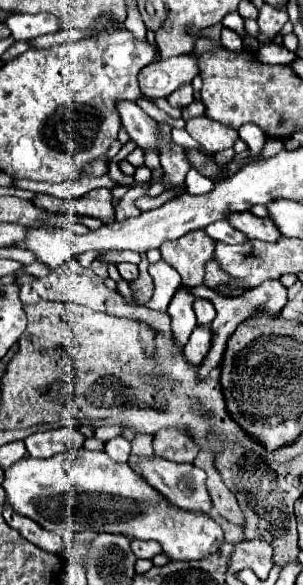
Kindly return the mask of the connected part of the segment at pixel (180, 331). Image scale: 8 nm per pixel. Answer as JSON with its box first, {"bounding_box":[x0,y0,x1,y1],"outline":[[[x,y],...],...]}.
{"bounding_box":[168,289,196,347],"outline":[[[178,289],[176,295],[174,295],[172,301],[170,301],[168,315],[170,315],[170,319],[172,319],[172,337],[174,337],[174,341],[178,343],[178,347],[184,347],[184,343],[188,341],[190,333],[192,333],[194,327],[196,327],[194,309],[192,309],[194,299],[196,299],[196,297],[192,297],[188,291]]]}

